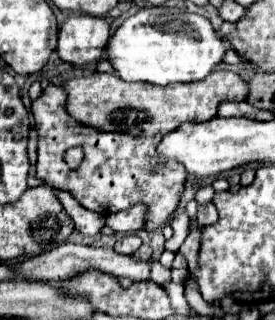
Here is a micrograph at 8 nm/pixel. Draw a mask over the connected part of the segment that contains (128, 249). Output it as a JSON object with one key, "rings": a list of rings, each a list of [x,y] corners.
{"rings":[[[122,234],[122,236],[118,236],[114,250],[120,254],[134,254],[140,248],[140,244],[142,244],[142,240],[136,234]]]}

